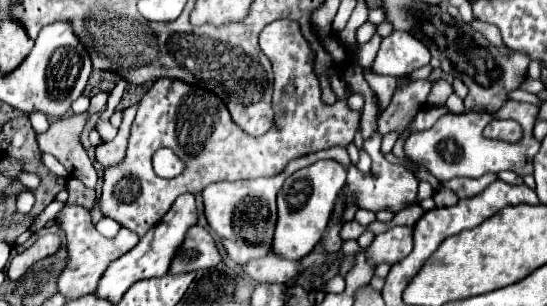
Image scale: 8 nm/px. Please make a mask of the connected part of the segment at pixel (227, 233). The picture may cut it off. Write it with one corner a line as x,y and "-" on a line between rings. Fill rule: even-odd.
334,146
330,150
320,150
310,156
302,156
292,160
284,172
272,178
256,178
256,180
240,180
240,182
216,182
208,184
202,190
202,200
204,200
204,216
208,220
208,226
216,232
220,238
226,254
242,264
248,262
250,258
262,258
270,254
270,244
272,244
272,234
274,234
274,224
276,224
276,194
282,188
284,180
292,176
296,170
310,166
322,158
330,158
334,162
340,162
342,166
350,164
348,152
340,146

